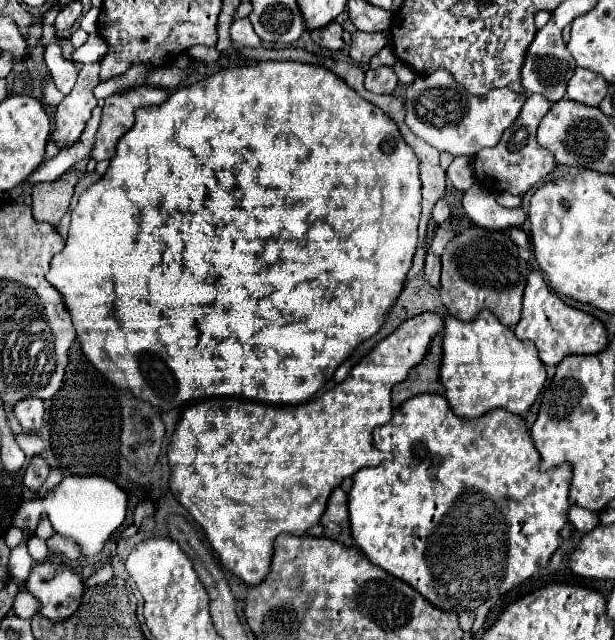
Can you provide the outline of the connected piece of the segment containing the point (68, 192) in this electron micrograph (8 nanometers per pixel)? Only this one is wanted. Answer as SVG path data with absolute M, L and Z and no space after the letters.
M88 159L77 163L72 171L66 171L60 179L52 183L38 183L32 187L32 215L36 221L52 223L54 227L68 211L74 185L78 183L80 175L86 173Z

